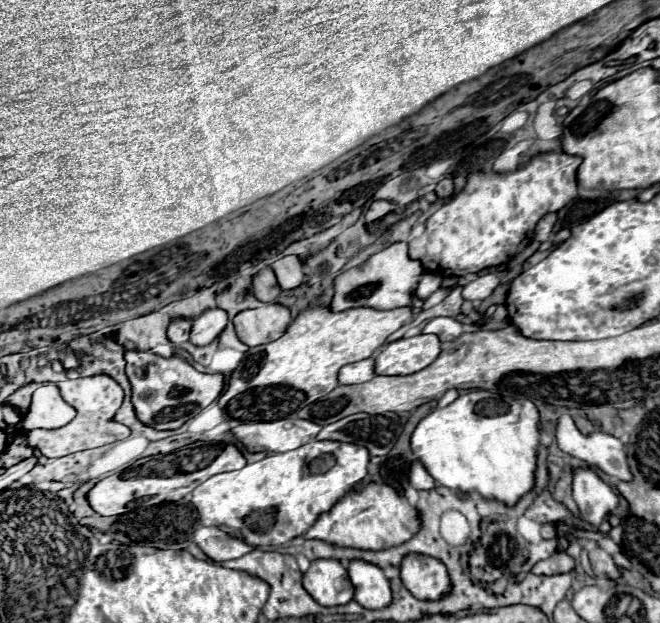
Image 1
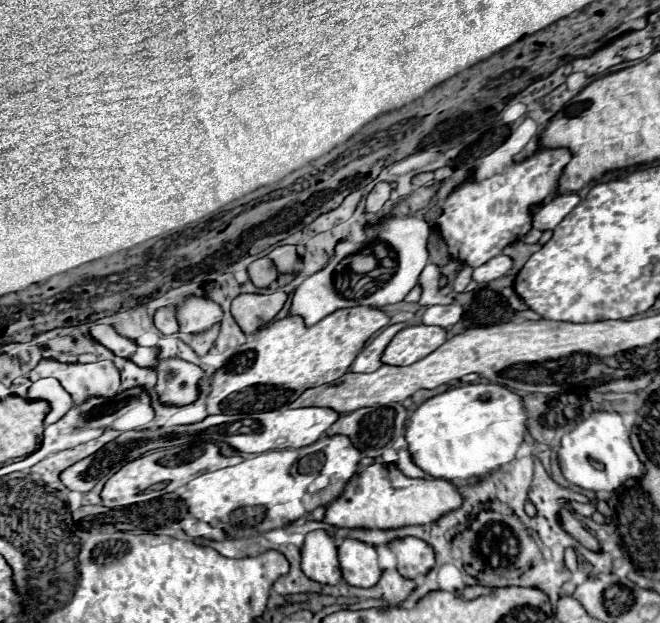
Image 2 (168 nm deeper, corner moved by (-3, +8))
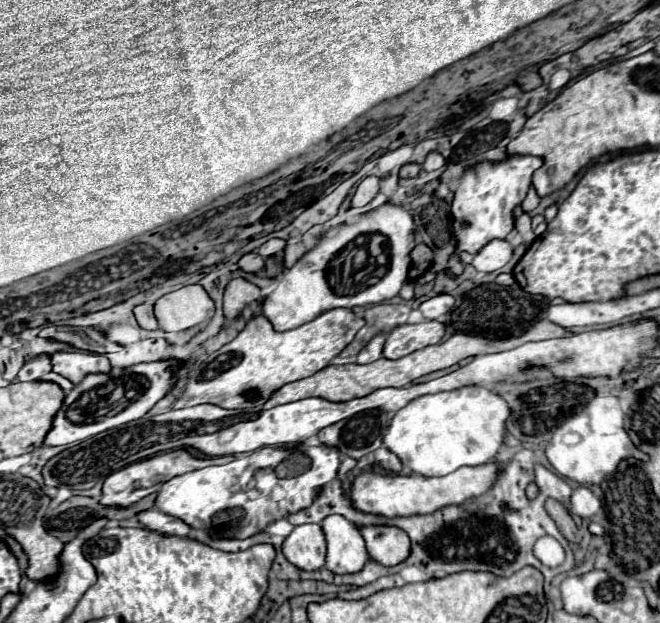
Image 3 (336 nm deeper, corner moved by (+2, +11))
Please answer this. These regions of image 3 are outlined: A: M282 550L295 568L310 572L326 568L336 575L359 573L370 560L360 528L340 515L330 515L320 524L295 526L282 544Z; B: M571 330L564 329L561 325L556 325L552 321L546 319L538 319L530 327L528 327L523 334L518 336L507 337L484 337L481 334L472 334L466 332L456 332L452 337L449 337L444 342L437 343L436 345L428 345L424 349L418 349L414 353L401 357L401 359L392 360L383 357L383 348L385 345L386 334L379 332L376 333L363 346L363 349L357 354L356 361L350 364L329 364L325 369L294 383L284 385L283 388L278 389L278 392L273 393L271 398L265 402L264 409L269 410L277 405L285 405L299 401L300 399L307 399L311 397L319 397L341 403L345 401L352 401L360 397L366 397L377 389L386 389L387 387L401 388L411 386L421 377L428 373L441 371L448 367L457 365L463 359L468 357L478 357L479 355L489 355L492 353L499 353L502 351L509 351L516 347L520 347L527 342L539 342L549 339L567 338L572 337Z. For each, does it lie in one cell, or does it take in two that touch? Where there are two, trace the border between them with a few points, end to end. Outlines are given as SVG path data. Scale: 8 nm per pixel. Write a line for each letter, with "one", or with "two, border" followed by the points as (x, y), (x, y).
A: two, border (320, 524), (326, 540), (325, 567)
B: two, border (382, 357), (366, 364), (354, 363)

